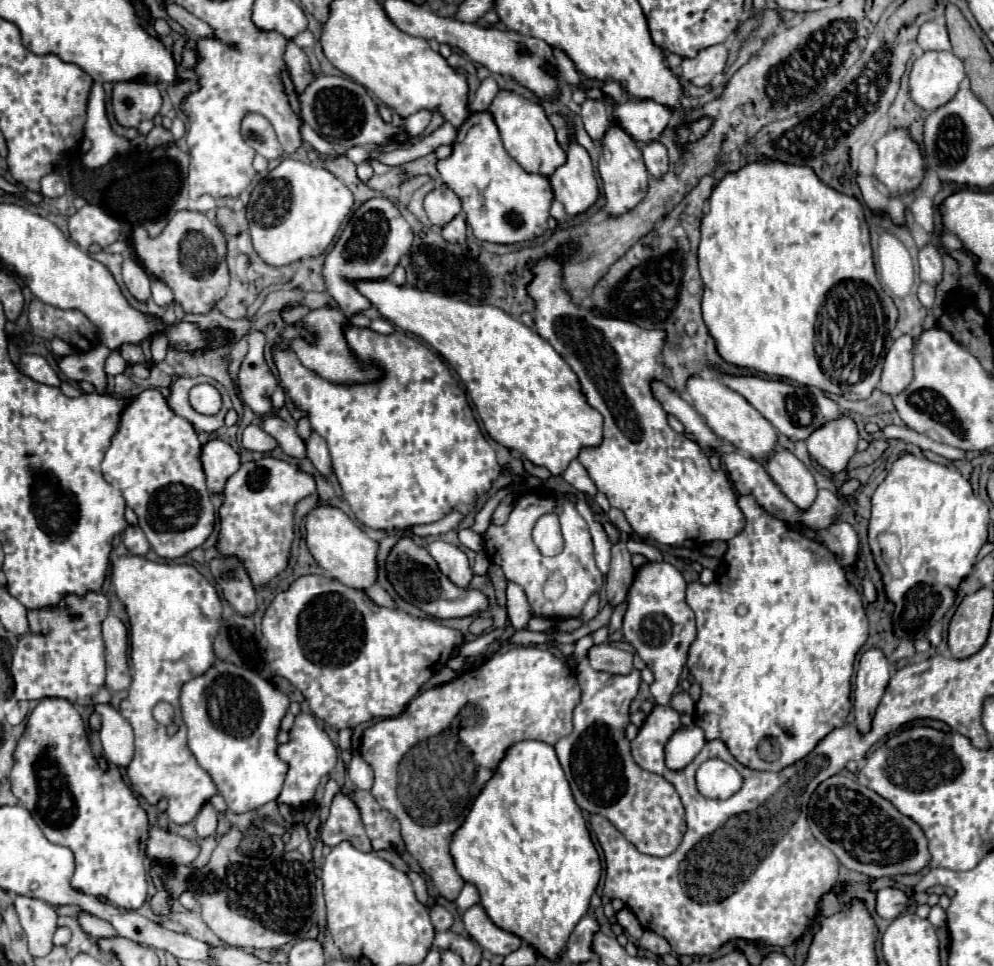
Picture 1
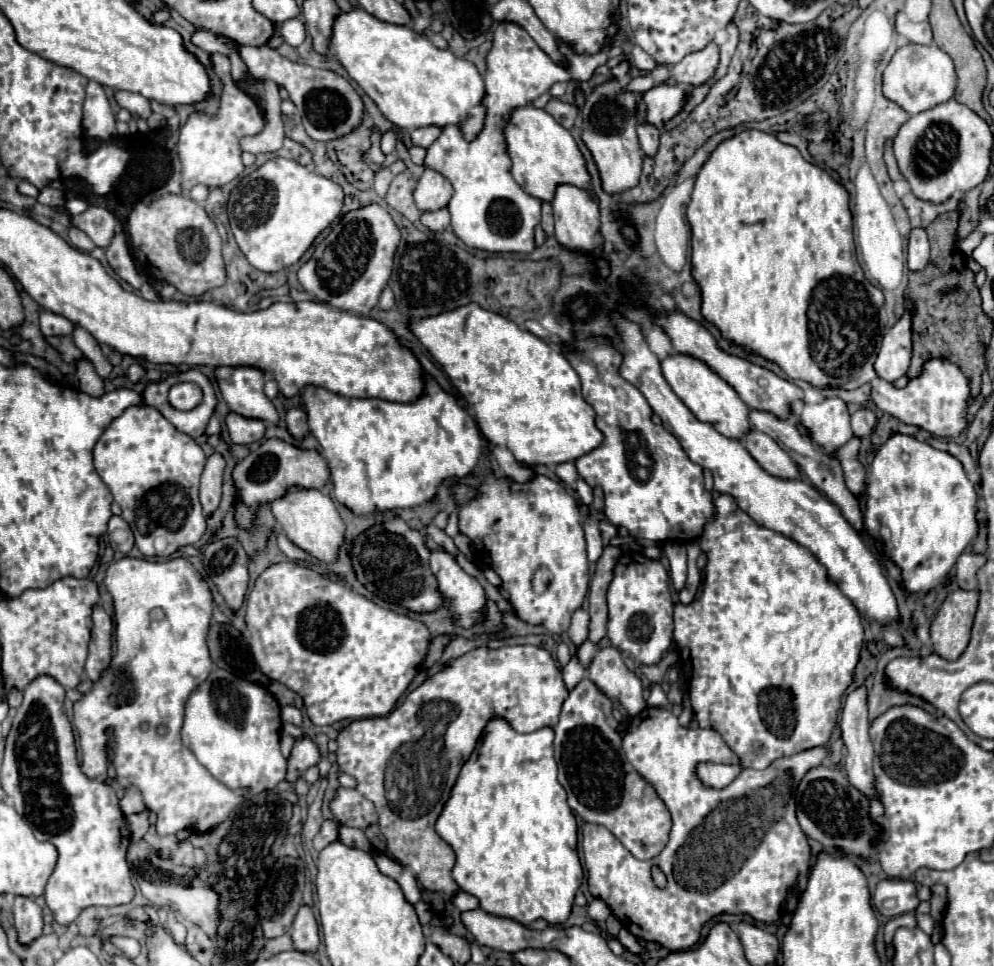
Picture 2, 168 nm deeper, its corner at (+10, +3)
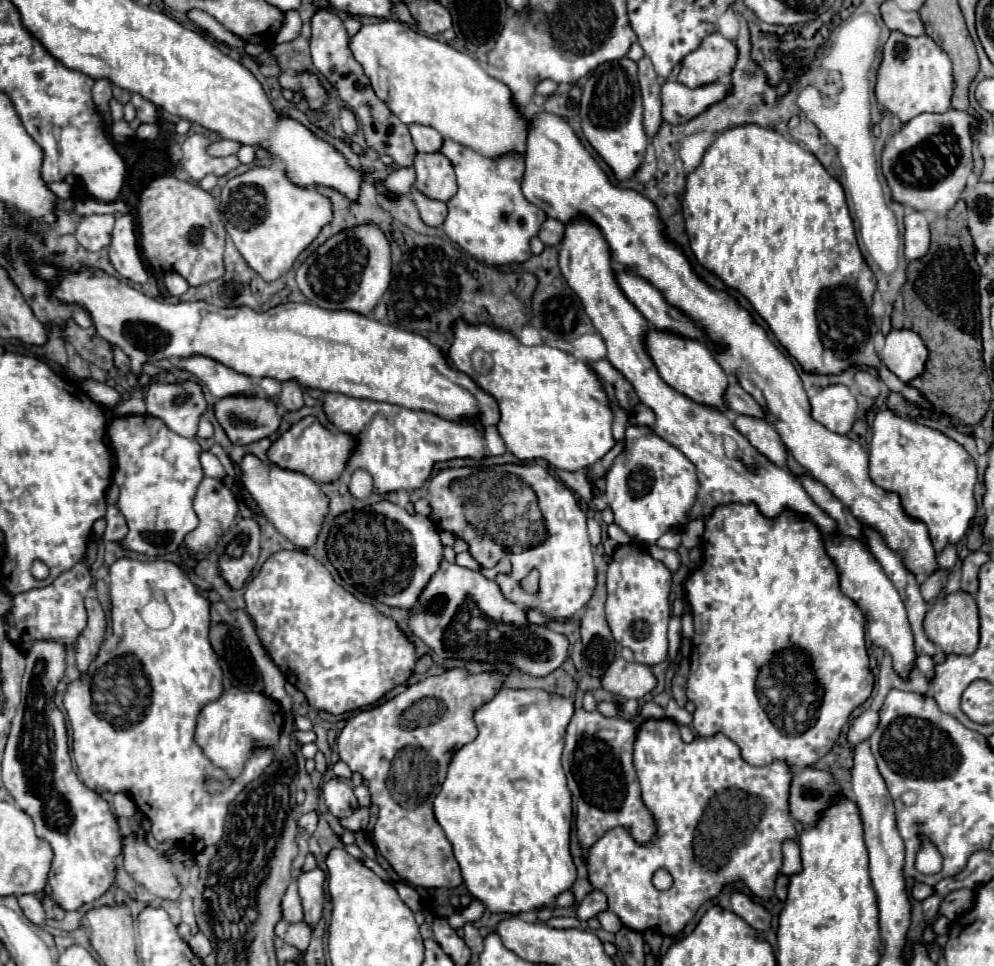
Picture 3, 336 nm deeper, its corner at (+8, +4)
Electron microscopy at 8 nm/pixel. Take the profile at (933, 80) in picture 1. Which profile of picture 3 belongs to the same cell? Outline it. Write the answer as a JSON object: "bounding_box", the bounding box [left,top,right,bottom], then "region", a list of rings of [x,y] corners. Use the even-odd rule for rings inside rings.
{"bounding_box":[875,32,953,122],"region":[[[891,32],[885,46],[883,58],[877,70],[875,80],[875,98],[877,104],[897,116],[901,122],[909,122],[917,114],[931,112],[943,114],[951,106],[953,92],[953,70],[951,60],[937,46],[933,38],[923,36],[905,36],[901,32]]]}

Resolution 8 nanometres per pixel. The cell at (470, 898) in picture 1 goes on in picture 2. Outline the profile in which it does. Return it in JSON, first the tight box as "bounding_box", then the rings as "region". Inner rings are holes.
{"bounding_box":[451,889,479,911],"region":[[[459,889],[459,891],[453,895],[451,903],[453,903],[459,911],[469,911],[469,909],[477,909],[477,907],[479,907],[479,901],[477,901],[471,893],[465,893],[463,889]]]}

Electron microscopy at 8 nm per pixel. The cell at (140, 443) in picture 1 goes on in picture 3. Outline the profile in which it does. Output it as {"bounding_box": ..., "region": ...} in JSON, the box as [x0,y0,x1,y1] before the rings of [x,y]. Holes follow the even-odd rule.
{"bounding_box":[109,416,203,556],"region":[[[153,416],[113,418],[109,424],[109,438],[111,450],[117,456],[113,480],[121,488],[117,506],[129,526],[121,546],[147,556],[175,552],[185,534],[197,528],[193,496],[203,480],[199,464],[201,446],[195,438],[183,438],[169,432],[169,428],[165,428],[161,420],[153,420]]]}

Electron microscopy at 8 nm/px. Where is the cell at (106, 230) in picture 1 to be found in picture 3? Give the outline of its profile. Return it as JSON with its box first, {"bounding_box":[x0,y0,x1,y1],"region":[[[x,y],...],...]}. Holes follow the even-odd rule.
{"bounding_box":[75,214,115,252],"region":[[[111,214],[85,216],[81,220],[81,224],[77,226],[75,238],[83,248],[87,248],[91,252],[97,252],[97,250],[109,246],[113,224],[115,224],[115,216],[111,216]]]}

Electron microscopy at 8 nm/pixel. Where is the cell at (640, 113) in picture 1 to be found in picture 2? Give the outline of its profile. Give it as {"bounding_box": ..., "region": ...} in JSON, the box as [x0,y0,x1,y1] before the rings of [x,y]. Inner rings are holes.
{"bounding_box":[637,85,687,129],"region":[[[657,85],[641,95],[637,101],[637,113],[639,117],[661,129],[665,121],[669,121],[673,115],[677,115],[685,103],[687,89],[679,85]]]}

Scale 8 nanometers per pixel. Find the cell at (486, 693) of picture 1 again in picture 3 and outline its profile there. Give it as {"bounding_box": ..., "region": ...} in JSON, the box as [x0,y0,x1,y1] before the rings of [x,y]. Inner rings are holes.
{"bounding_box":[337,668,503,888],"region":[[[453,668],[441,676],[425,678],[409,686],[405,692],[393,696],[383,704],[357,712],[349,718],[347,726],[337,736],[339,760],[343,760],[353,772],[359,772],[365,778],[373,804],[379,806],[379,818],[373,830],[375,846],[403,882],[423,888],[457,888],[463,882],[457,860],[453,858],[451,842],[435,820],[433,800],[441,790],[441,780],[445,780],[449,756],[461,748],[461,744],[467,744],[477,736],[477,726],[473,724],[475,708],[491,700],[501,688],[501,682],[503,674],[483,672],[473,676],[461,668]]]}

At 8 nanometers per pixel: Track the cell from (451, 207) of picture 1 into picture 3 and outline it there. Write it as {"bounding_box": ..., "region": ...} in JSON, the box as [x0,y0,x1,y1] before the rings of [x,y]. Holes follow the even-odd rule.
{"bounding_box":[413,152,457,202],"region":[[[417,152],[413,158],[413,168],[417,174],[417,190],[421,190],[425,196],[447,202],[457,194],[453,166],[441,152]]]}

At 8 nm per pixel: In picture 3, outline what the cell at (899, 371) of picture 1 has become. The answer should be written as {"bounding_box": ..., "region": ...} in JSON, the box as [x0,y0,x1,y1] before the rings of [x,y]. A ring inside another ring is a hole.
{"bounding_box":[879,330,927,382],"region":[[[891,330],[885,336],[883,350],[879,352],[883,364],[905,382],[923,374],[927,356],[925,342],[911,330]]]}

